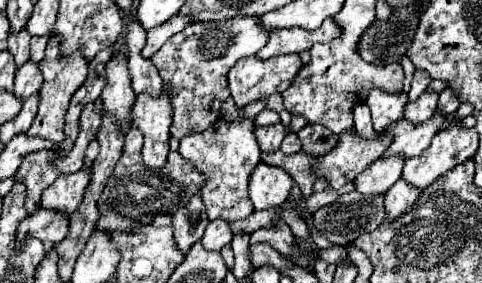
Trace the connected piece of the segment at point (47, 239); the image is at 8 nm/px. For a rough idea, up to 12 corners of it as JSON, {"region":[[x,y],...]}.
{"region":[[38,209],[16,229],[16,253],[30,237],[48,247],[68,233],[68,219]]}

